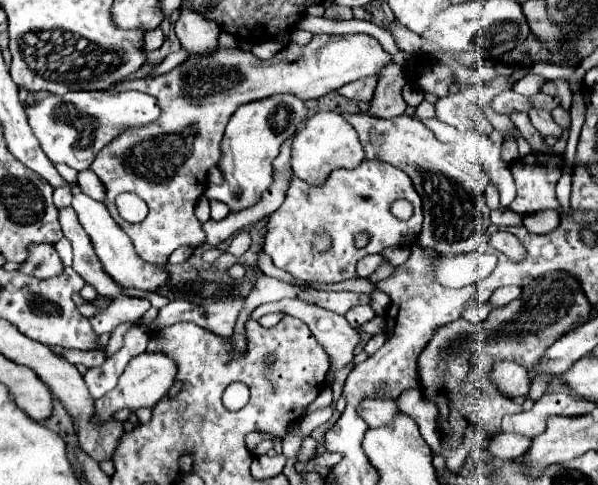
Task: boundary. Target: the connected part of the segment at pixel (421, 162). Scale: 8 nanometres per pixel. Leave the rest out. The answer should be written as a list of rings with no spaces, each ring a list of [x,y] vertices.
[[[357,113],[345,115],[345,119],[355,127],[367,159],[387,161],[401,167],[411,177],[417,193],[423,199],[425,221],[423,231],[419,233],[423,247],[435,249],[443,255],[469,253],[477,249],[477,235],[485,233],[491,225],[491,209],[485,203],[485,187],[491,179],[483,167],[455,159],[447,143],[441,143],[431,129],[409,115],[399,115],[387,121],[367,113]]]

